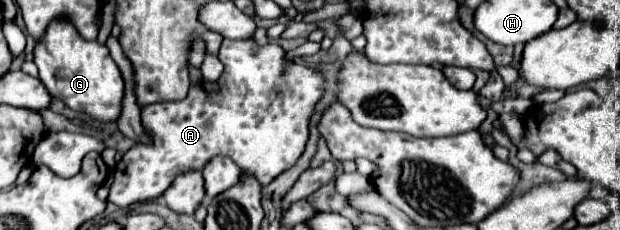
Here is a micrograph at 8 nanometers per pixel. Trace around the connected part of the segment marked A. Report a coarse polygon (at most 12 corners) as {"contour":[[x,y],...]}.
{"contour":[[228,40],[182,102],[142,108],[152,144],[114,168],[112,204],[154,200],[230,156],[262,186],[294,166],[318,70]]}

